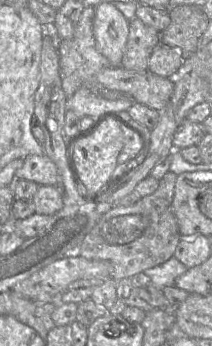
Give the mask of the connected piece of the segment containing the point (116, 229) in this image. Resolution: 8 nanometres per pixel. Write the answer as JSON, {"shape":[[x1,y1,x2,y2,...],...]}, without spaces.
{"shape":[[169,170,159,180,154,193,141,197,133,205,116,205,105,212,84,237,79,255,112,263,112,278,115,281,132,278,135,274,145,272,172,258,181,237,173,212,176,180,177,175]]}

